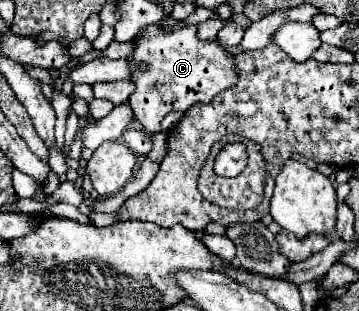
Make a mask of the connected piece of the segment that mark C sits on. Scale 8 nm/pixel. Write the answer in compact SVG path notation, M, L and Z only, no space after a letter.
M146 26L140 32L138 48L130 56L130 60L144 62L148 66L148 70L144 72L134 72L132 82L136 84L136 92L128 100L132 104L136 120L148 134L160 132L160 122L168 112L186 112L194 104L208 104L214 96L232 88L238 80L234 54L218 42L198 40L196 26L174 32L162 32L156 26Z

